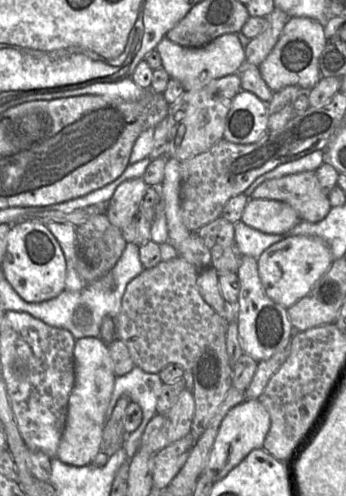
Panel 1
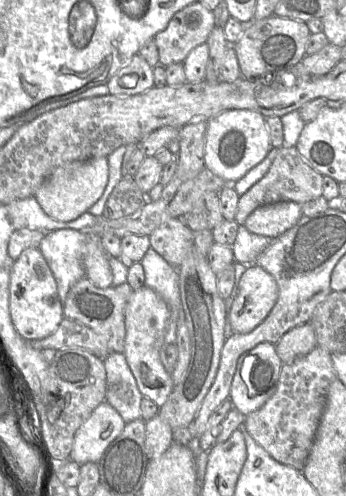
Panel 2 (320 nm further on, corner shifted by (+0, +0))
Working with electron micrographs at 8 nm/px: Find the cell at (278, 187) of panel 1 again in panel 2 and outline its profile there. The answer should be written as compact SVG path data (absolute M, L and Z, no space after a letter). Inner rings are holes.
M282 146L268 172L239 198L235 221L243 226L247 217L258 207L282 201L299 204L322 196L324 176L317 172L298 152L295 147Z

